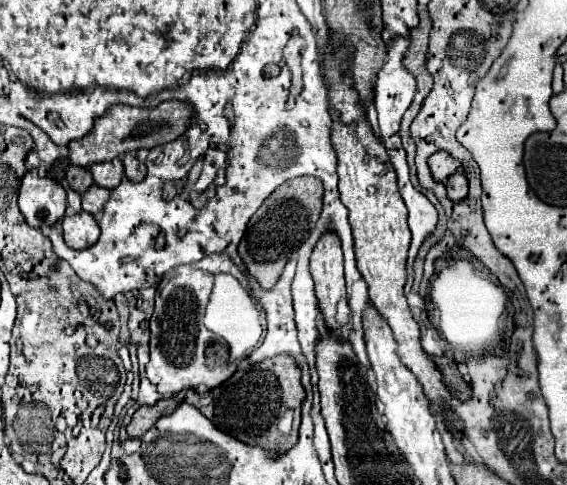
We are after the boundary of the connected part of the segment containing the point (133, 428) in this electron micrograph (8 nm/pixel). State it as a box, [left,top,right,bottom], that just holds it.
[127,405,159,437]

